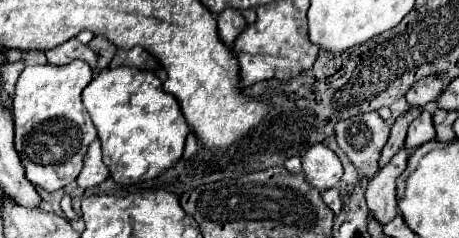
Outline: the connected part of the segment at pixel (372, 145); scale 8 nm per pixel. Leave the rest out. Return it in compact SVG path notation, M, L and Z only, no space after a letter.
M377 112L341 120L335 126L335 136L337 144L363 178L371 178L379 172L379 158L389 138L389 126Z

